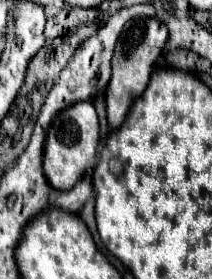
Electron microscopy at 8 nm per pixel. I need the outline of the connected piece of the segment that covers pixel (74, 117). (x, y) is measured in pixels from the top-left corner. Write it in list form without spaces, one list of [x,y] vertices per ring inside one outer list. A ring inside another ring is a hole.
[[[92,101],[76,103],[62,113],[58,113],[48,127],[46,145],[44,145],[44,173],[50,185],[58,191],[72,189],[76,181],[96,165],[96,149],[100,141],[100,127],[98,127],[98,113]]]

